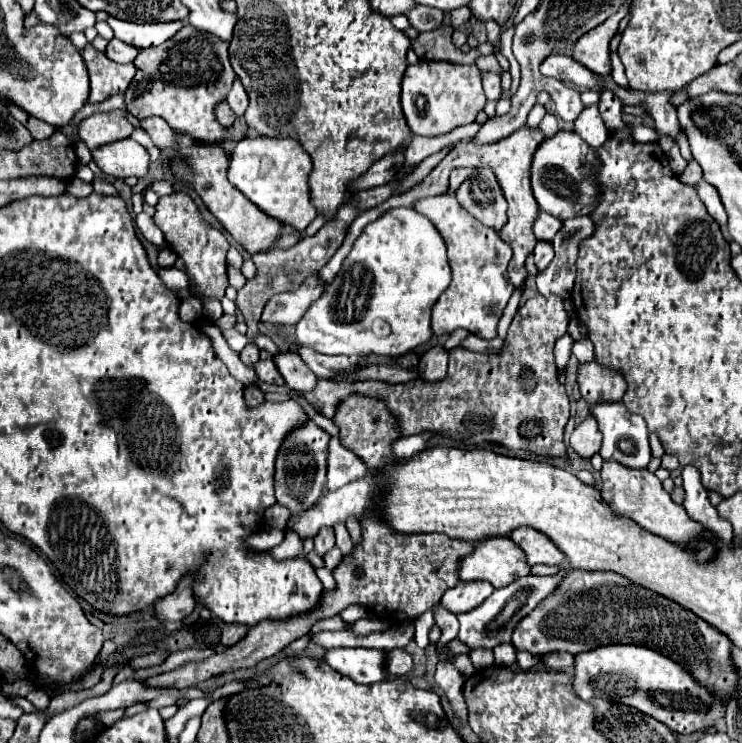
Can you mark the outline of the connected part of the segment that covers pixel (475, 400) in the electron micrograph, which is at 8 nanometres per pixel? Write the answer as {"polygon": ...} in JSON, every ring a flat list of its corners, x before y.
{"polygon":[[533,297,515,313,505,345,499,353,471,353,455,347,449,351,449,373,443,381,409,381,389,385,383,381,319,381,315,391,303,397,327,419,349,395,383,399,397,419,401,435,423,431,451,437,465,443,497,443,507,449,523,449,539,457,567,459,563,431,569,421,569,399,557,381,553,345,567,333,567,313,561,297]]}

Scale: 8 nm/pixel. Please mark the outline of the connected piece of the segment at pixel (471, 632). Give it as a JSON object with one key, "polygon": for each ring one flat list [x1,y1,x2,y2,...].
{"polygon":[[561,565,561,571,557,575,547,575,547,577,527,575,527,577,515,579,507,587,495,589,493,595,487,597,487,601,483,601,483,605,475,607,473,611,467,611,467,613,457,615,459,625,461,625,459,635,457,635,459,641,465,643,471,651,473,649,493,649,499,643,511,643,511,633,513,633,515,625,525,615,529,615,547,595,551,595,561,585,561,581,565,579,567,573,569,573,569,567,563,567]]}

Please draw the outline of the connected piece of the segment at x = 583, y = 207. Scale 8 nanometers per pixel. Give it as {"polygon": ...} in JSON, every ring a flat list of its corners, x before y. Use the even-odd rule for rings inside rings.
{"polygon":[[557,131,553,137,543,139,543,143,533,153,531,165,531,187,539,209,561,221,591,213,595,199,595,181,591,181,591,173,587,173,591,165,595,165,591,147,577,133]]}

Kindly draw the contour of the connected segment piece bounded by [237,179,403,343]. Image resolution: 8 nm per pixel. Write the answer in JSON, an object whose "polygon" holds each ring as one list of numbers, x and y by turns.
{"polygon":[[393,179,393,181,389,181,387,185,359,191,359,193,351,199,351,203,345,205,345,209,339,211,339,217,335,217,335,221,325,223,313,237,301,239,301,241,299,241,297,245,293,245,291,249,281,251,281,249,271,247,269,251,261,251,261,253,255,253,255,255,253,255,253,263,257,265,257,277,251,279,251,281,247,281,245,287,241,287,241,289,237,291,237,307,241,309,245,323,247,323,247,339,249,339,249,343,255,343,255,337,259,335,257,323,259,323,261,311,263,311,265,303,269,301,269,297,275,295,275,293,283,293,283,291,293,291,293,289,297,289,297,287,303,283,305,277,309,277,311,273,319,271,319,269,333,257,333,253,341,247,341,243,343,243,343,239,345,239,345,229,347,229,347,225,353,223,353,219,355,219,359,213,363,213,365,209,375,207,375,205,387,201,387,199,397,191,397,187,401,185,401,181,403,181,403,179]]}

